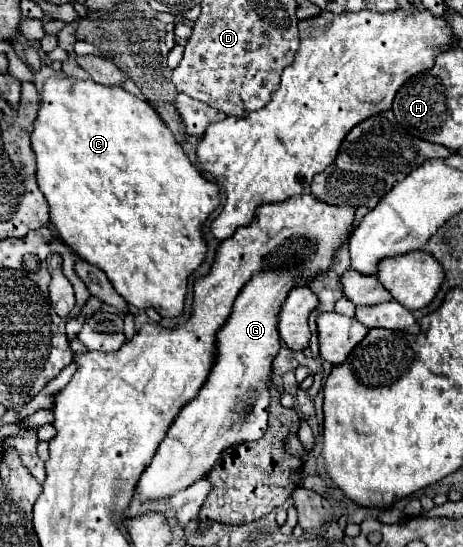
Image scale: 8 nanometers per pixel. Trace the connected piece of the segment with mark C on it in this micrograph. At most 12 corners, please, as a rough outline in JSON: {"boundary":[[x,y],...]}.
{"boundary":[[50,77],[50,225],[134,307],[184,309],[218,185],[140,97]]}

